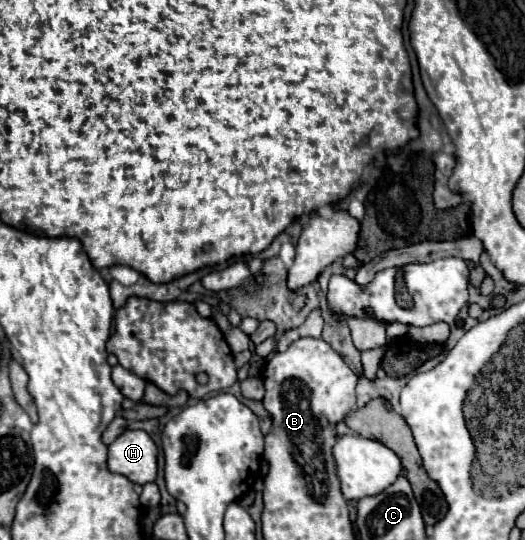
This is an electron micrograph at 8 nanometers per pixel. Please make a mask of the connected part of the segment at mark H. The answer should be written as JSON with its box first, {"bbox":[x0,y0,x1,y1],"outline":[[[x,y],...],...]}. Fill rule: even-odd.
{"bbox":[109,430,157,484],"outline":[[[125,430],[109,446],[109,470],[127,476],[135,484],[155,482],[157,446],[143,430]]]}

